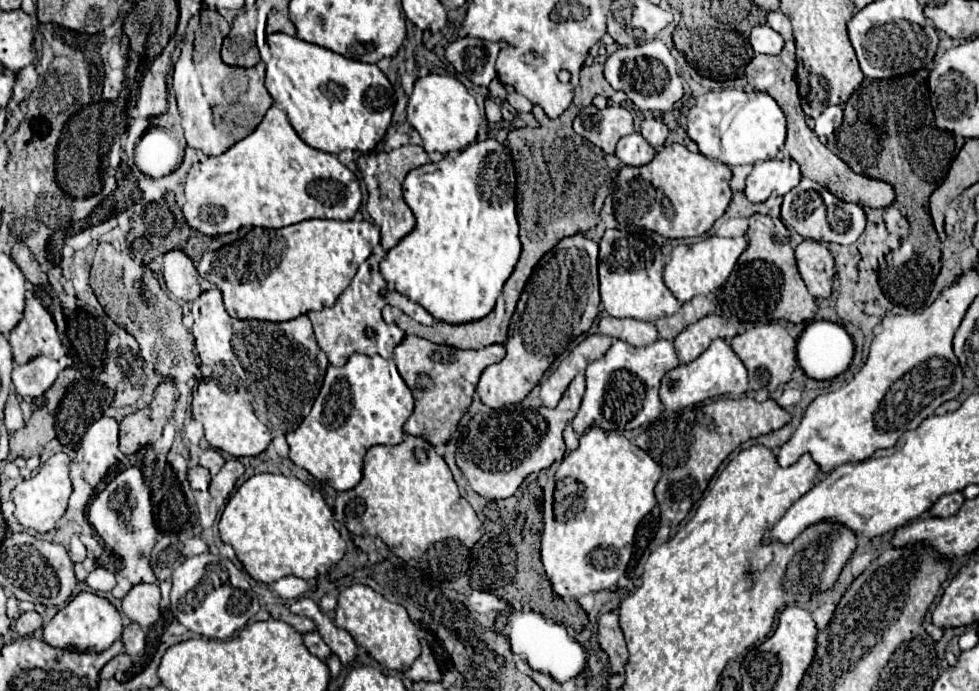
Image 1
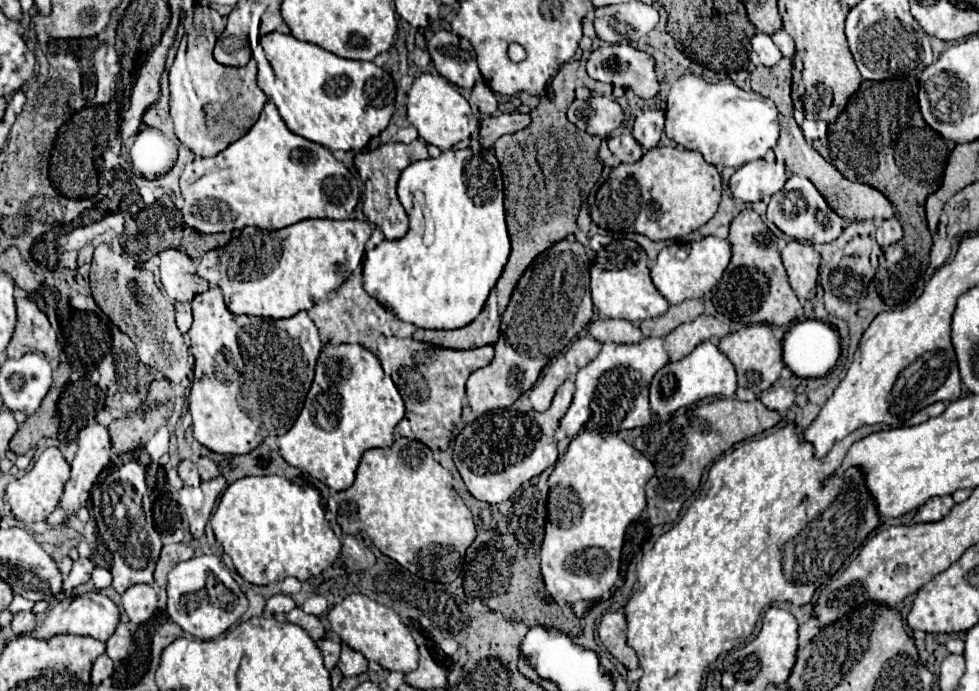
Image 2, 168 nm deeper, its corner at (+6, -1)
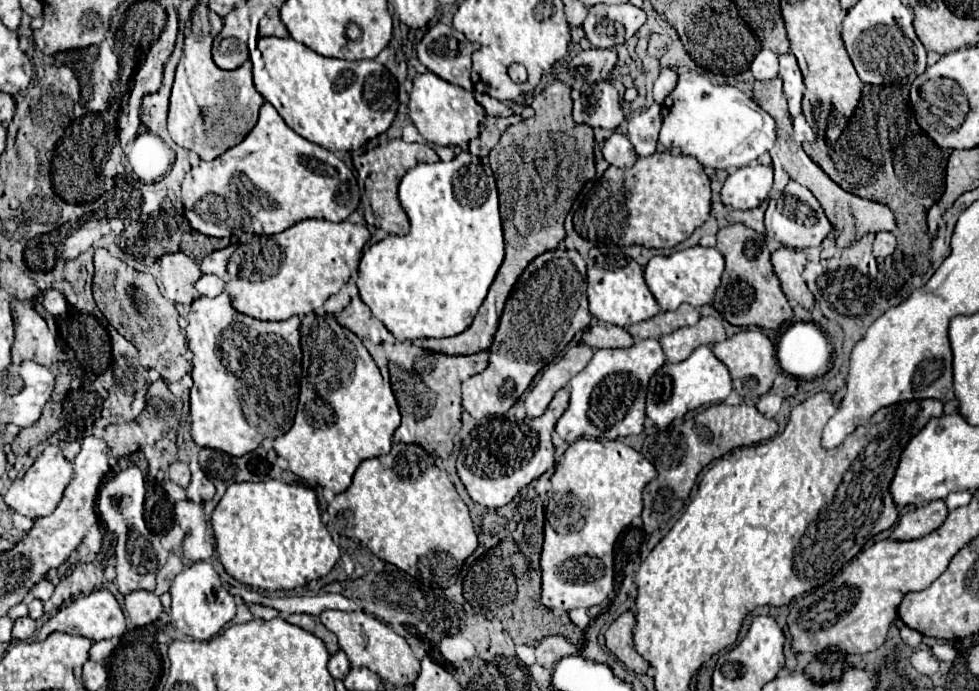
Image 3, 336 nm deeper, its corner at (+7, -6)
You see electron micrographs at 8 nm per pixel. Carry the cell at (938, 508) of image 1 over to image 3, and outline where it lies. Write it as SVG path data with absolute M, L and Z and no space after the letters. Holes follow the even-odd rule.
M941 499L921 503L917 509L901 515L901 519L897 521L897 525L891 531L891 539L895 539L895 541L921 539L921 537L929 535L931 531L935 531L937 527L941 527L947 513L949 513L949 509L947 509L945 501L941 501Z

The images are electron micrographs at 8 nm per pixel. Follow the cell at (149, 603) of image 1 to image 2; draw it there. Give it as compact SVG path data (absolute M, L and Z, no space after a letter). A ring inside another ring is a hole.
M150 584L130 586L122 594L122 606L132 624L142 624L156 610L156 590Z

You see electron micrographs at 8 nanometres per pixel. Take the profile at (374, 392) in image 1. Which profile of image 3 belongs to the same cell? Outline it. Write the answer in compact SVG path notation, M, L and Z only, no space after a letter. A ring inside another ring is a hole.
M305 315L301 319L301 391L299 405L293 427L273 441L273 449L279 457L287 459L289 469L303 477L305 481L319 483L321 487L329 487L333 493L343 493L351 485L351 477L361 461L371 457L387 455L391 449L391 437L399 427L401 415L395 401L395 395L389 385L385 385L379 367L371 359L369 351L361 343L361 339L351 333L347 327L339 325L333 315Z

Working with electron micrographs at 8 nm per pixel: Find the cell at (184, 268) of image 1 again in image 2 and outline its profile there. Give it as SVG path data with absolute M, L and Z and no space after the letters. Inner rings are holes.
M180 250L160 252L160 280L166 294L178 302L192 302L196 294L208 290L208 282L196 274L194 262Z

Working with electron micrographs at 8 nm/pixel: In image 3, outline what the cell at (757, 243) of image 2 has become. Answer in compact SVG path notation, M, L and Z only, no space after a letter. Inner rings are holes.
M741 223L729 225L717 233L717 251L725 257L725 271L717 289L713 307L731 323L739 327L779 329L793 317L787 297L781 291L779 279L771 267L771 253L765 245L765 235L747 229Z

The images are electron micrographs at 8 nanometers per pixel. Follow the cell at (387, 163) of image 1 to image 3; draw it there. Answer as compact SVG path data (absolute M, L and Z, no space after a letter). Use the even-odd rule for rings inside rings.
M403 139L387 141L375 149L353 158L353 166L357 172L357 183L361 193L360 205L364 209L367 224L387 231L389 235L405 235L409 233L409 219L397 199L397 187L401 177L419 163L439 161L439 157L425 143L405 143Z

